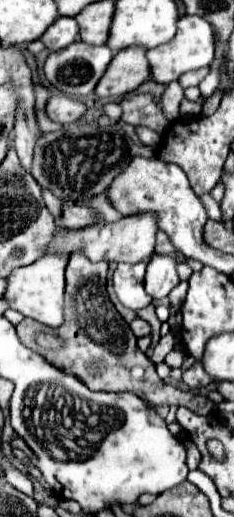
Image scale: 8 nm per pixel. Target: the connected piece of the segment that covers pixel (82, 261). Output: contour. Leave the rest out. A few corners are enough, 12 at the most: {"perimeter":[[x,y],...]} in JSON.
{"perimeter":[[108,262],[66,266],[66,320],[50,362],[96,392],[210,414],[202,394],[164,386],[106,294]]}

